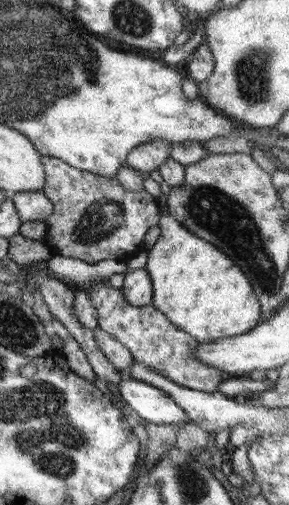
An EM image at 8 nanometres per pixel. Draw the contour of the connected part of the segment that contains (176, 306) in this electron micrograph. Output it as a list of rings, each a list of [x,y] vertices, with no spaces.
[[[162,209],[157,226],[162,232],[147,252],[145,268],[124,276],[121,291],[130,306],[156,306],[170,322],[200,343],[249,333],[264,319],[252,282],[229,255],[194,235],[166,209]]]

